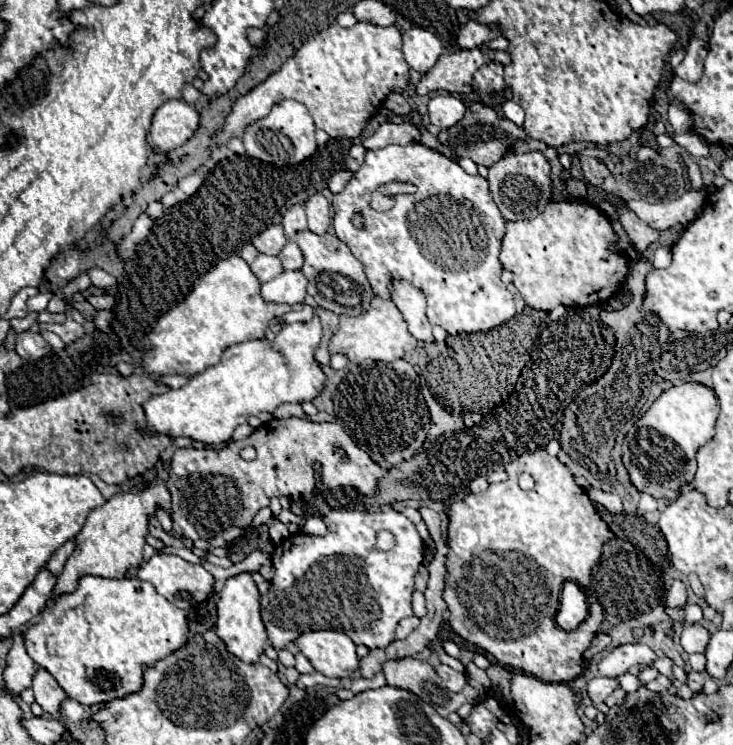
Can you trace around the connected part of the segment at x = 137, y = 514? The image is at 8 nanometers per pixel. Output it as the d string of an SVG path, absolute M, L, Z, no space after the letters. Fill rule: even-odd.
M157 479L153 485L143 487L137 493L119 493L111 497L105 505L95 507L87 515L87 521L79 533L79 543L75 537L75 551L69 555L61 575L57 577L57 585L51 593L53 599L75 591L77 579L85 575L115 575L117 579L125 579L127 567L139 565L143 561L147 523L157 507L171 511L171 497L161 479Z

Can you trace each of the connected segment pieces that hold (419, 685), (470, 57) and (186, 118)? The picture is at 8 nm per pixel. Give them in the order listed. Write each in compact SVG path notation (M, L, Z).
M415 657L385 661L383 673L389 685L415 693L425 703L429 703L441 717L449 717L449 713L455 713L463 703L475 705L479 701L477 691L469 685L461 693L449 693L435 669Z
M461 49L451 55L441 55L437 65L417 83L417 95L445 89L449 93L471 93L473 73L489 61L501 65L511 63L511 55L499 49Z
M167 101L153 115L153 125L147 133L147 143L163 153L169 153L191 139L199 127L199 113L185 101Z

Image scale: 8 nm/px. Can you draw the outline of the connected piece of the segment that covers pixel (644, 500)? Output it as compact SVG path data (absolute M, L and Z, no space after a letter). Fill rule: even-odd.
M643 493L641 499L639 499L639 505L637 505L637 513L643 515L643 513L651 513L651 511L663 511L667 507L667 499L653 499L651 495Z

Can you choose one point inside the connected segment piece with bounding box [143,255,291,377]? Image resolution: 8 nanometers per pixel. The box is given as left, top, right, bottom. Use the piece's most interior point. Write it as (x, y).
(224, 308)

